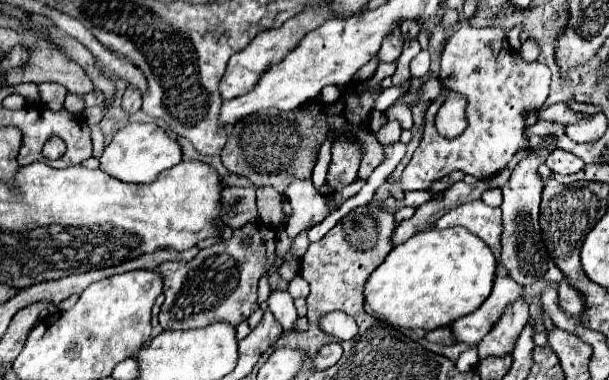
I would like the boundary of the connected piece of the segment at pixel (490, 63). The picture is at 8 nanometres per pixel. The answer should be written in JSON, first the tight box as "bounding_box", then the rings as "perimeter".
{"bounding_box":[400,25,550,191],"perimeter":[[[462,25],[450,35],[442,53],[440,83],[444,89],[462,93],[468,99],[470,129],[486,121],[486,141],[466,141],[464,135],[454,139],[442,137],[434,127],[434,119],[446,97],[436,97],[426,111],[422,141],[400,177],[404,191],[428,191],[434,181],[450,175],[452,171],[462,171],[484,181],[502,171],[518,151],[528,151],[524,113],[544,103],[544,95],[548,95],[550,87],[550,69],[540,61],[524,61],[520,49],[510,45],[506,33],[508,31],[504,27],[476,29],[472,25]]]}

